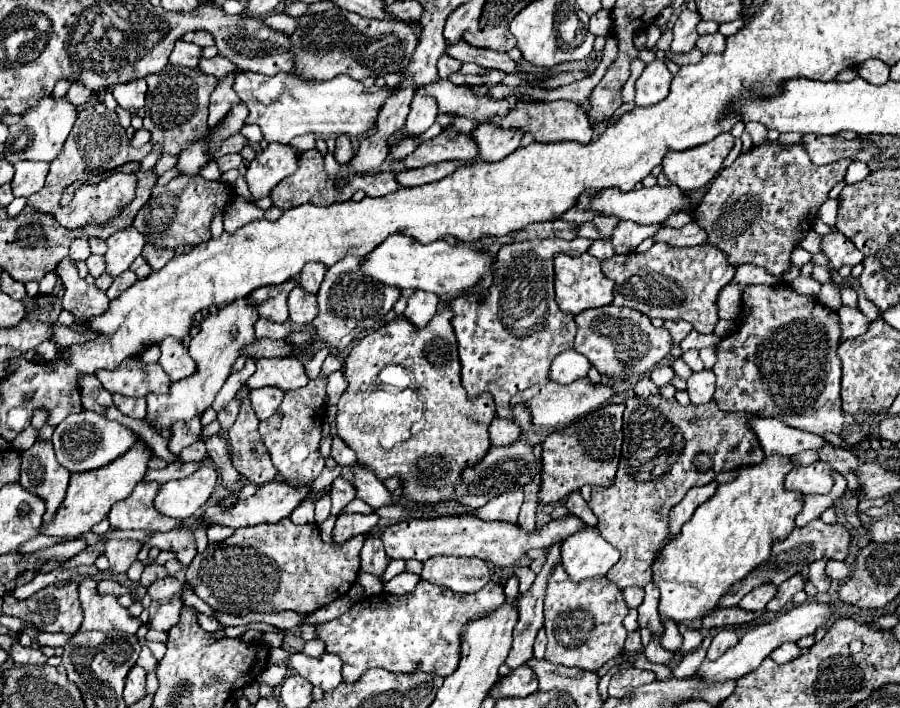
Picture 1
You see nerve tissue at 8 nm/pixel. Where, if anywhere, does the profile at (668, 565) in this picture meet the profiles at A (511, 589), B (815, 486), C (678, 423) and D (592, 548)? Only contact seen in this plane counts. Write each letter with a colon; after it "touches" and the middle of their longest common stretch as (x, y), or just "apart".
A: apart
B: touches (788, 489)
C: touches (655, 559)
D: apart

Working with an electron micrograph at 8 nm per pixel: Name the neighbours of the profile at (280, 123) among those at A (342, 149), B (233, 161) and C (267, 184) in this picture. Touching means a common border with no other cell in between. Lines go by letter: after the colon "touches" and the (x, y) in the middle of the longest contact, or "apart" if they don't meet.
A: touches (342, 134)
B: apart
C: touches (280, 142)

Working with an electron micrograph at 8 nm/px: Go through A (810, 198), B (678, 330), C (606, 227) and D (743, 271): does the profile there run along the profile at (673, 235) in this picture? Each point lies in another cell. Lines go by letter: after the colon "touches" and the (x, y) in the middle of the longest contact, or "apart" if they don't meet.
A: touches (702, 228)
B: apart
C: apart
D: apart

